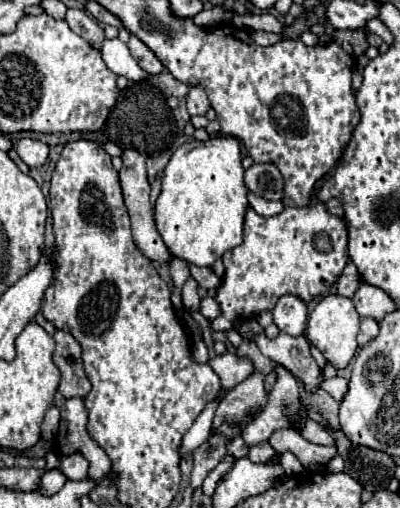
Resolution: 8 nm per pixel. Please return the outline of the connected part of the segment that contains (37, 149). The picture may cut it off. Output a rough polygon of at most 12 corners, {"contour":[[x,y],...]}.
{"contour":[[20,139],[16,151],[28,167],[42,167],[48,145]]}

